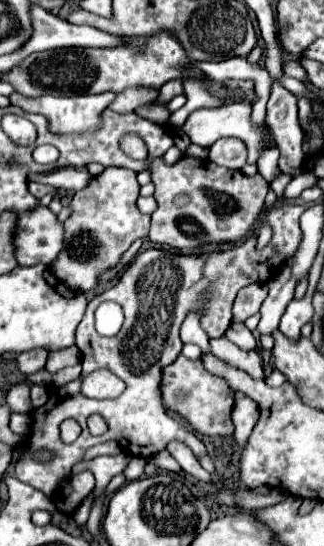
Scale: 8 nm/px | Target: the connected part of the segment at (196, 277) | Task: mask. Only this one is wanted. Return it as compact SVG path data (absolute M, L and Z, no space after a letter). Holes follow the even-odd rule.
M296 203L270 207L262 215L260 225L266 223L272 225L274 237L262 251L256 249L256 237L250 237L224 253L212 253L212 255L198 255L198 257L174 255L160 249L148 249L144 253L138 253L138 257L134 259L134 263L130 263L130 267L120 277L120 281L112 289L104 291L102 295L94 297L88 303L86 317L78 325L78 347L82 351L82 375L76 381L64 385L62 389L64 395L60 395L58 405L52 407L48 413L44 413L42 421L32 421L32 433L28 439L30 445L26 445L26 453L22 455L22 461L16 465L16 479L32 485L34 489L46 495L52 495L58 483L72 471L72 467L78 461L84 459L84 453L92 445L110 439L118 441L124 453L144 457L144 459L150 459L152 455L164 451L166 445L174 439L186 443L196 457L206 455L208 451L204 443L196 437L196 433L190 431L178 415L168 415L168 409L164 407L162 393L160 393L162 367L170 365L180 355L180 335L178 335L180 323L184 321L186 313L190 313L192 309L202 309L202 319L206 319L208 337L214 339L226 333L226 329L230 327L230 319L232 319L230 309L236 293L244 285L268 281L270 273L274 275L276 269L288 257L294 255L294 249L298 249L298 241L302 239L298 221L304 211L306 205L296 205ZM106 299L120 303L126 315L126 323L116 337L100 337L92 325L96 307ZM98 367L110 369L126 383L126 391L118 399L98 401L98 399L88 399L80 393L82 379L88 373L96 371ZM92 413L100 413L108 421L108 431L102 437L92 437L86 431L86 419ZM68 417L76 419L82 427L82 435L74 443L62 443L60 435L56 435L60 423ZM38 449L56 451L56 457L48 463L42 463L34 457Z

